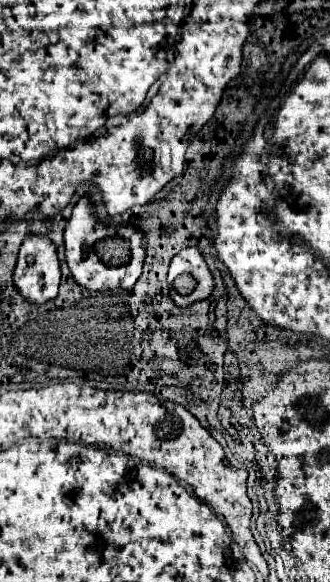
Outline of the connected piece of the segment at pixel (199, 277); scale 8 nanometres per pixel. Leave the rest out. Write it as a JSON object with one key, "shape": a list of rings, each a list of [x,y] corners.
{"shape":[[[185,248],[181,250],[173,260],[171,260],[171,268],[169,268],[169,276],[167,276],[167,282],[171,284],[177,276],[181,274],[191,274],[197,282],[195,290],[187,296],[179,296],[175,290],[171,290],[171,298],[177,306],[185,308],[185,306],[191,306],[193,302],[199,302],[199,300],[205,300],[211,290],[213,290],[213,276],[201,256],[201,252],[197,248]]]}

